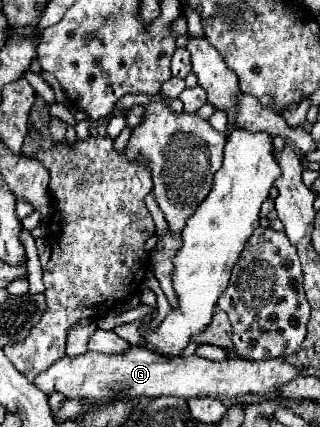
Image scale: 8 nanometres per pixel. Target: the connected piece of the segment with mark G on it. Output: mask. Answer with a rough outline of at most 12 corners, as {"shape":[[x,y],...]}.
{"shape":[[63,357],[35,385],[67,399],[273,395],[285,359]]}

